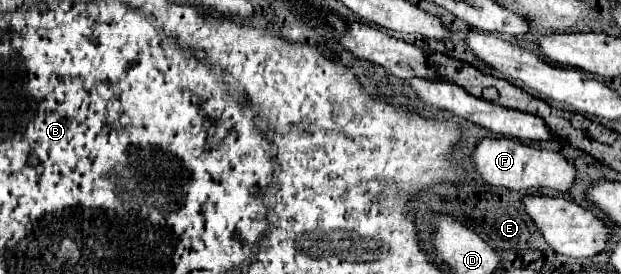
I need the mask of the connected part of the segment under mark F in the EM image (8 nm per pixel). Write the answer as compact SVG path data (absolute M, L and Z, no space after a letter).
M500 138L500 140L482 140L472 156L474 164L478 166L478 172L482 178L492 186L504 186L510 190L538 190L538 188L550 188L558 192L570 192L574 180L576 180L576 168L570 164L564 154L546 150L546 148L534 148L526 146L518 140Z

